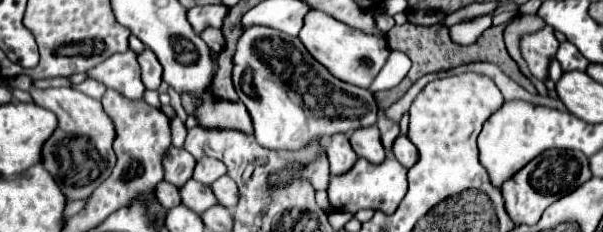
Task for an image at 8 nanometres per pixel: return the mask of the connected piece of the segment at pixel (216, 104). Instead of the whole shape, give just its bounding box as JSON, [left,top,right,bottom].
[182,86,254,134]

